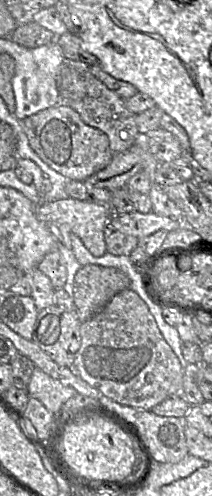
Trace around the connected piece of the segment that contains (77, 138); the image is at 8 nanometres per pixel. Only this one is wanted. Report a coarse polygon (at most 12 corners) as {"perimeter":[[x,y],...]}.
{"perimeter":[[69,106],[21,121],[35,153],[83,181],[113,158],[108,136]]}

